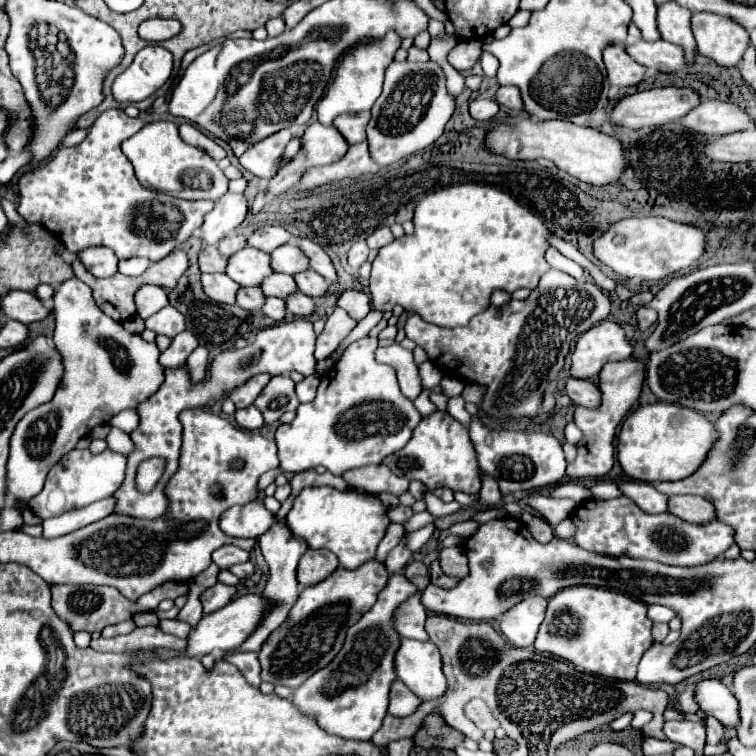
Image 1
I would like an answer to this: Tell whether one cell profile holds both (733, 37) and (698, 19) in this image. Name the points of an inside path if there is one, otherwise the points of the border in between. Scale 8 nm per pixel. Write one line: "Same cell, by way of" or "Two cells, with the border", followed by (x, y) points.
Same cell, by way of (714, 29)

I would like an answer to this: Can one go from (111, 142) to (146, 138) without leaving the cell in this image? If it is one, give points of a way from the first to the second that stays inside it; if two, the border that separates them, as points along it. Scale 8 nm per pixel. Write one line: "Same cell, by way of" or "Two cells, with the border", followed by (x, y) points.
Two cells, with the border (144, 125), (135, 135), (123, 141), (122, 150), (127, 159), (133, 164), (135, 175), (141, 182), (141, 185), (147, 189), (159, 192)

